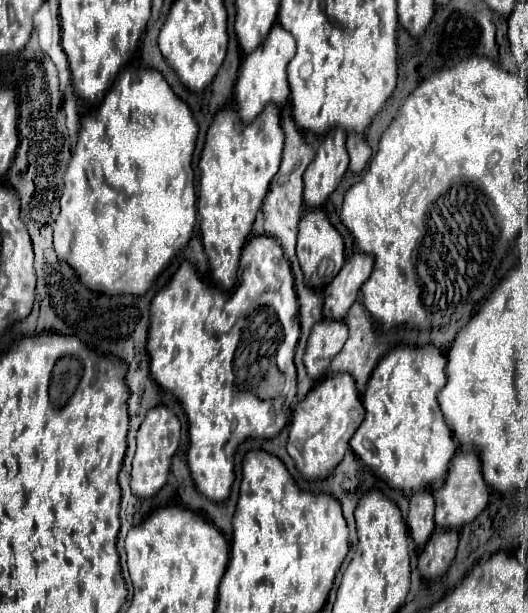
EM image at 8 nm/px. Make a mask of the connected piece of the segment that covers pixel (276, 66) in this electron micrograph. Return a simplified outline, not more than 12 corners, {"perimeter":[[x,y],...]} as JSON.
{"perimeter":[[274,24],[244,58],[234,108],[244,124],[284,106],[296,42]]}

